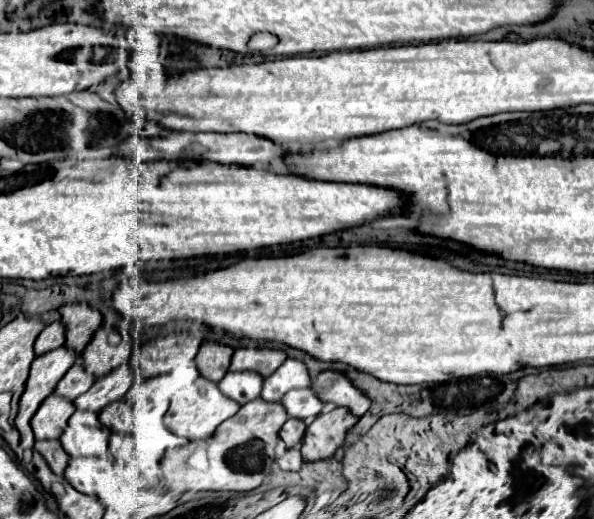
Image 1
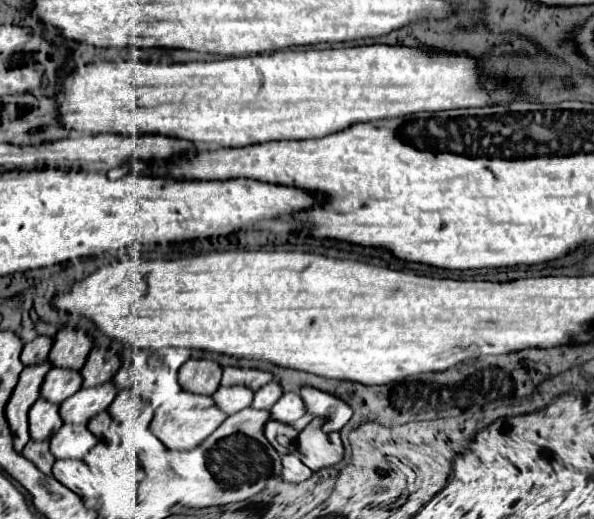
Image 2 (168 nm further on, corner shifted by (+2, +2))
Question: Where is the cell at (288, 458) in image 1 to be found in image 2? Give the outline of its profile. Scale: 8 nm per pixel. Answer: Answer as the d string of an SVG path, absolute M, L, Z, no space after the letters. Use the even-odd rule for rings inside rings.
M288 453L288 455L282 455L282 479L286 483L302 483L306 479L310 479L312 471L300 461L300 457L296 453Z

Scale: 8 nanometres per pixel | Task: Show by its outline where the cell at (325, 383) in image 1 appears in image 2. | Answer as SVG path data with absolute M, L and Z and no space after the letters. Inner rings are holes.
M302 387L300 391L302 401L306 403L306 413L312 417L324 419L324 431L340 431L352 417L350 407L334 395L328 395L324 391L318 391L314 387Z

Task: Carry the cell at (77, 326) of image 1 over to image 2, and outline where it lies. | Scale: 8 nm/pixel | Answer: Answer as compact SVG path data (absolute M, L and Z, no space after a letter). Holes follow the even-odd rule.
M64 327L58 331L58 335L54 339L48 361L54 367L80 371L82 365L86 363L90 349L92 349L92 337L90 335L86 335L82 331L74 331L72 327Z

